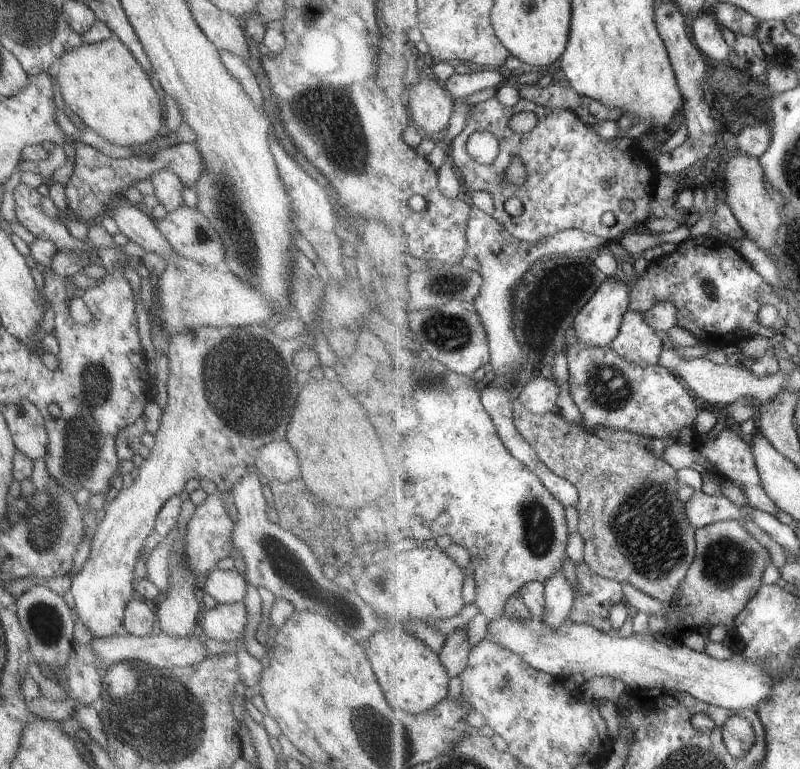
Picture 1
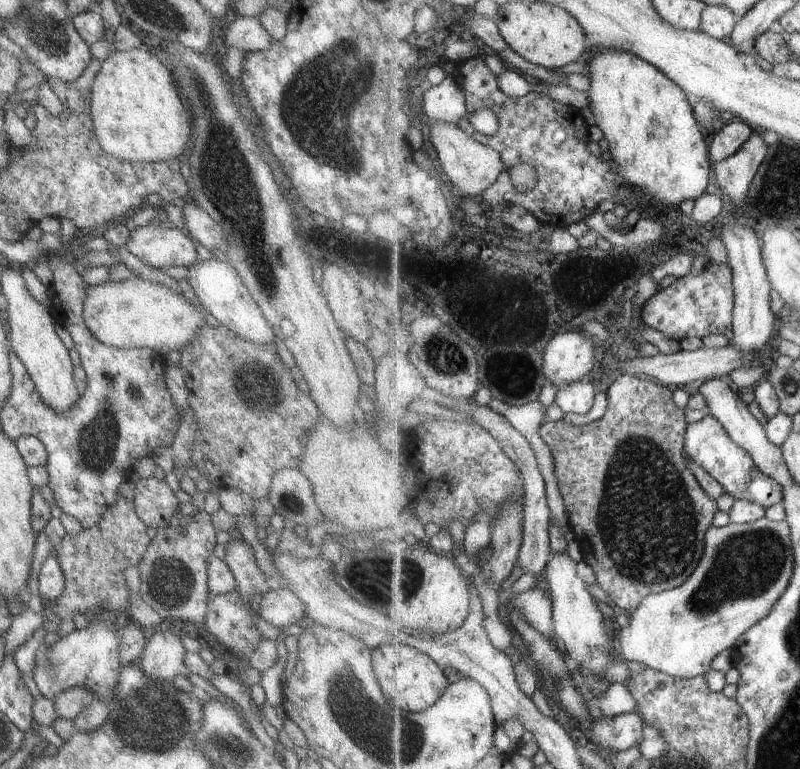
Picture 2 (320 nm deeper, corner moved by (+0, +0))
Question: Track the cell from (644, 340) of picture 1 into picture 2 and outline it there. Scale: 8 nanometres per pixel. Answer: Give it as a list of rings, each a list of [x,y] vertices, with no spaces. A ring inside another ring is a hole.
[[[623,374],[611,383],[607,394],[607,409],[605,414],[596,421],[576,427],[563,419],[560,421],[546,422],[541,425],[539,434],[542,440],[551,448],[553,462],[555,463],[555,474],[557,475],[560,489],[569,513],[571,528],[576,534],[576,540],[582,546],[585,554],[585,561],[589,562],[595,576],[595,582],[606,592],[612,604],[632,613],[637,610],[641,601],[645,597],[668,591],[684,584],[700,564],[704,557],[704,548],[706,547],[706,534],[712,527],[713,518],[719,512],[719,506],[714,499],[705,494],[705,490],[699,486],[697,478],[688,465],[689,458],[686,456],[684,442],[688,429],[687,416],[685,408],[677,408],[671,400],[674,388],[665,386],[653,378],[644,376]]]

